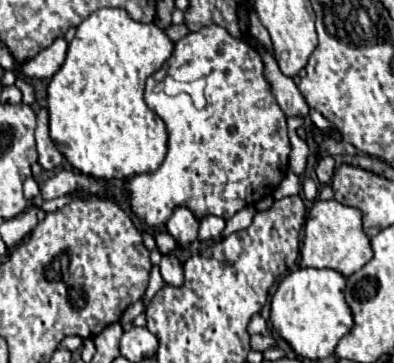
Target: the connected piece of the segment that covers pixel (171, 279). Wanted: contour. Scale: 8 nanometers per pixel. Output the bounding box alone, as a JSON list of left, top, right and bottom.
[160,254,184,286]

